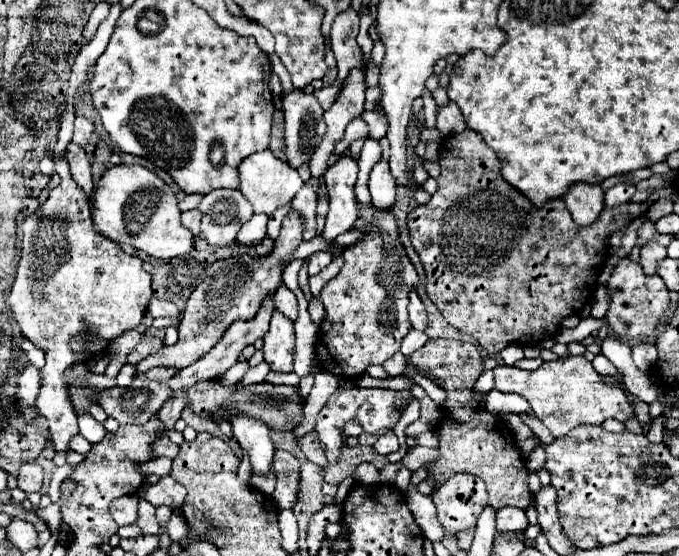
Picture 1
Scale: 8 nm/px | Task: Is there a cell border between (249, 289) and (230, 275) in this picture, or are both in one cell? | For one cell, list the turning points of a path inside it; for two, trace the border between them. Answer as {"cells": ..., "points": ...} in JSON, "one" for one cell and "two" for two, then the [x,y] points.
{"cells":"one","points":[[237,288]]}

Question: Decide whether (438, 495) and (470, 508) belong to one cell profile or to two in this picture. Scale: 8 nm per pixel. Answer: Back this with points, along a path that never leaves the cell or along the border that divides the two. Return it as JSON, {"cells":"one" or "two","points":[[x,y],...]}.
{"cells":"one","points":[[468,509]]}

